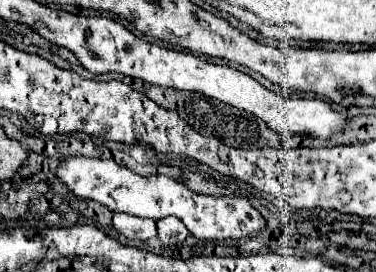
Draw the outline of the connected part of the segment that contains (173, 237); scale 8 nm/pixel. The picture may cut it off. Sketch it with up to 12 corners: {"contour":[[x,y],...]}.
{"contour":[[178,217],[156,221],[158,239],[166,247],[190,235]]}

